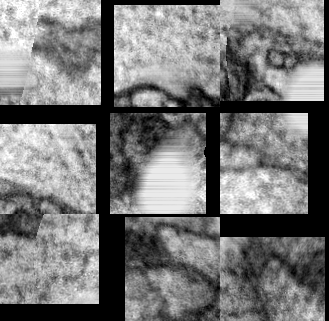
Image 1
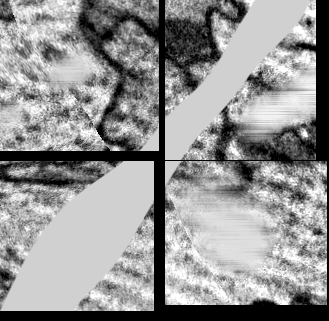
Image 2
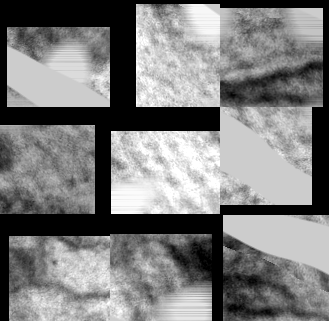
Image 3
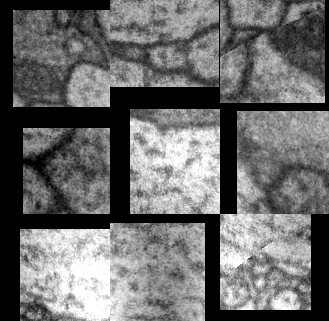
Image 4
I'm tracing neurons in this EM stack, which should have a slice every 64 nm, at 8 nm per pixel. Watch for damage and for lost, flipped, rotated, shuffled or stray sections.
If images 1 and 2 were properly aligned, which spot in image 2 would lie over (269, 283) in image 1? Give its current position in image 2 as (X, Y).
(134, 45)

